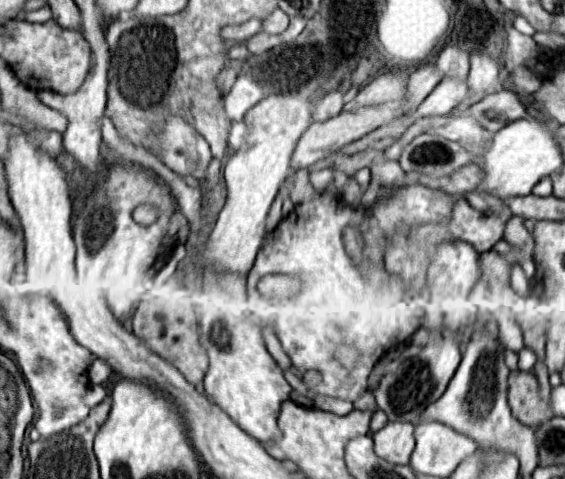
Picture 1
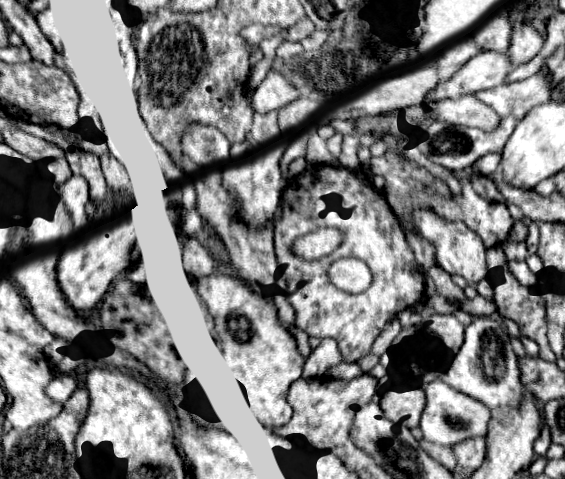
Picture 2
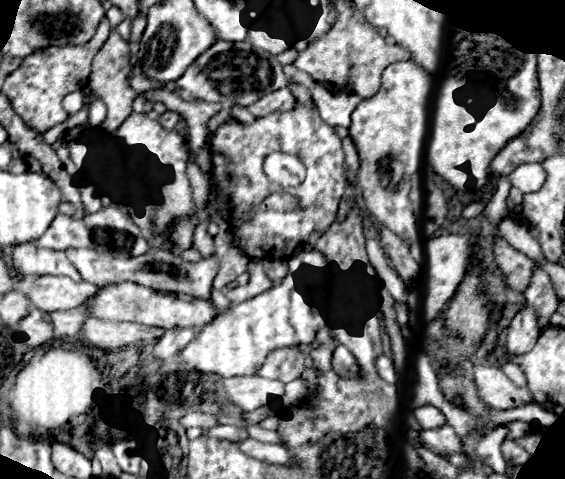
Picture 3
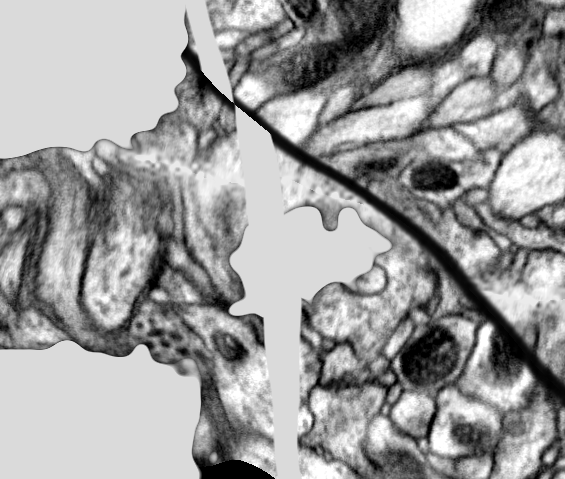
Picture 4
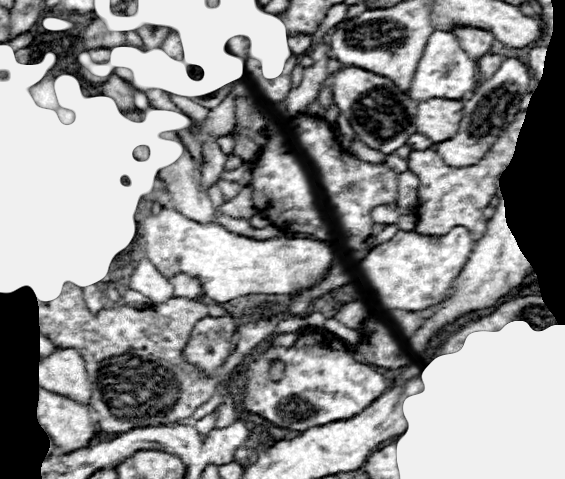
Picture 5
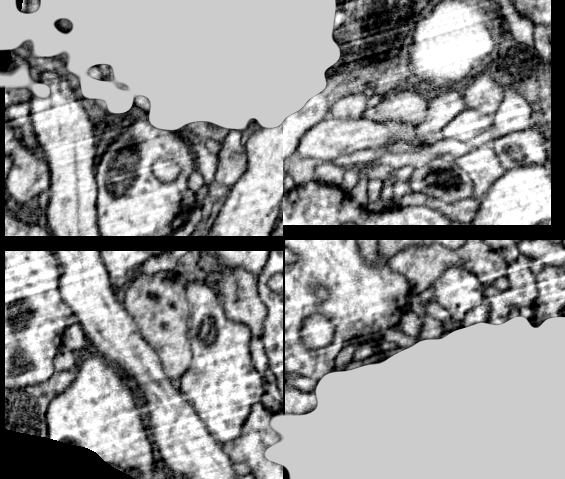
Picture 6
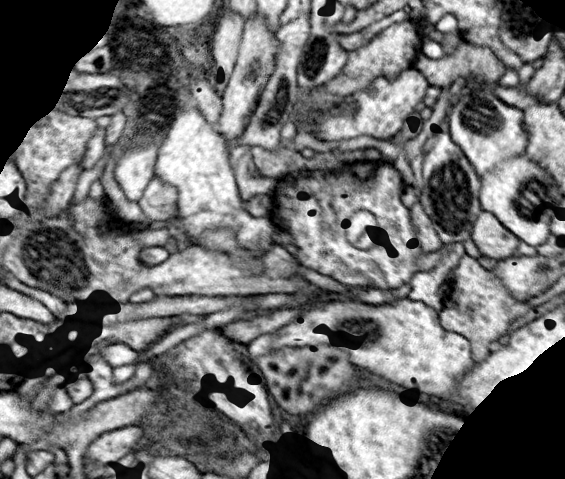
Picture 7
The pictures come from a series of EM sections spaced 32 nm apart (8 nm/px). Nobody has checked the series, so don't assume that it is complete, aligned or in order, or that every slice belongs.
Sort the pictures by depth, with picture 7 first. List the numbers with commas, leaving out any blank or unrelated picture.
7, 3, 4, 2, 5, 1, 6

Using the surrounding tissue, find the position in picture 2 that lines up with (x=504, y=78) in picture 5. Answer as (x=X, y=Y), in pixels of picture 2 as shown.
(x=432, y=471)

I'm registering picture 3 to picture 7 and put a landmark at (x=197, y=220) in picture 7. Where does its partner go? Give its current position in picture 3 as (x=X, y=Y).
(x=300, y=324)

